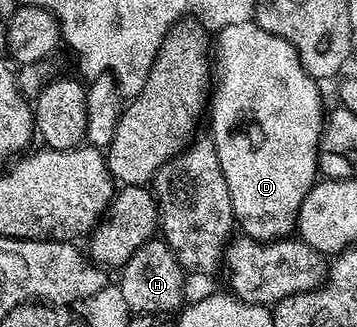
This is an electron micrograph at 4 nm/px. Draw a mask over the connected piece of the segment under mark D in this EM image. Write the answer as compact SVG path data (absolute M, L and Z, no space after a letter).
M254 21L226 25L217 31L219 40L213 43L213 94L209 100L209 119L211 115L211 131L217 149L217 157L221 161L221 173L225 173L225 185L229 185L229 197L233 197L233 213L238 230L246 238L260 241L286 239L296 230L299 222L301 201L311 192L319 175L319 139L323 135L325 110L323 111L323 95L319 92L320 80L314 79L301 65L297 49L289 45L281 37L258 27Z

